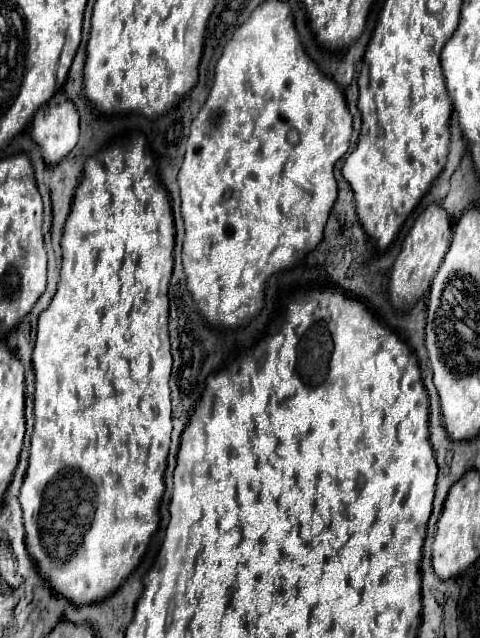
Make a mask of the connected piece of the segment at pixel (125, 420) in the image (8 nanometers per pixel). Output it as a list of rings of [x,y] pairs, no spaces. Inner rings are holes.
[[[136,137],[120,145],[112,145],[98,153],[94,161],[86,161],[84,177],[76,189],[70,217],[64,225],[62,237],[62,269],[60,283],[48,309],[40,313],[36,349],[32,355],[36,373],[36,393],[34,393],[34,433],[30,447],[30,465],[22,483],[20,503],[24,511],[26,529],[26,549],[36,561],[40,575],[50,583],[50,587],[66,597],[74,607],[88,603],[98,603],[114,589],[118,589],[126,577],[136,569],[142,555],[146,553],[148,541],[158,527],[160,499],[164,493],[164,471],[171,443],[172,403],[170,403],[170,375],[172,372],[171,345],[168,341],[168,289],[172,275],[172,251],[174,251],[174,219],[166,189],[160,185],[156,175],[154,159],[146,151],[144,139]]]

